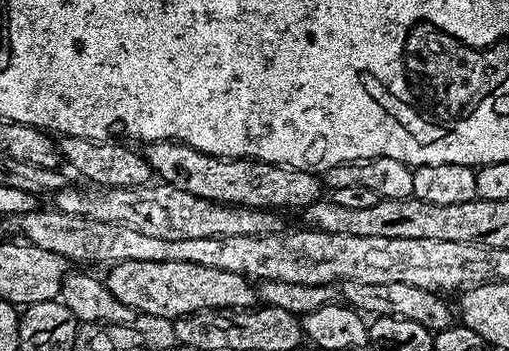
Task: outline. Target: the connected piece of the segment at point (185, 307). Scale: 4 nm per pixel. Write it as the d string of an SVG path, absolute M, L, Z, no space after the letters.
M123 261L108 268L109 276L104 276L107 289L118 301L123 301L134 313L154 315L157 319L172 321L196 311L243 311L258 302L257 288L244 275L227 273L227 269L207 269L207 265L191 265L191 261Z

